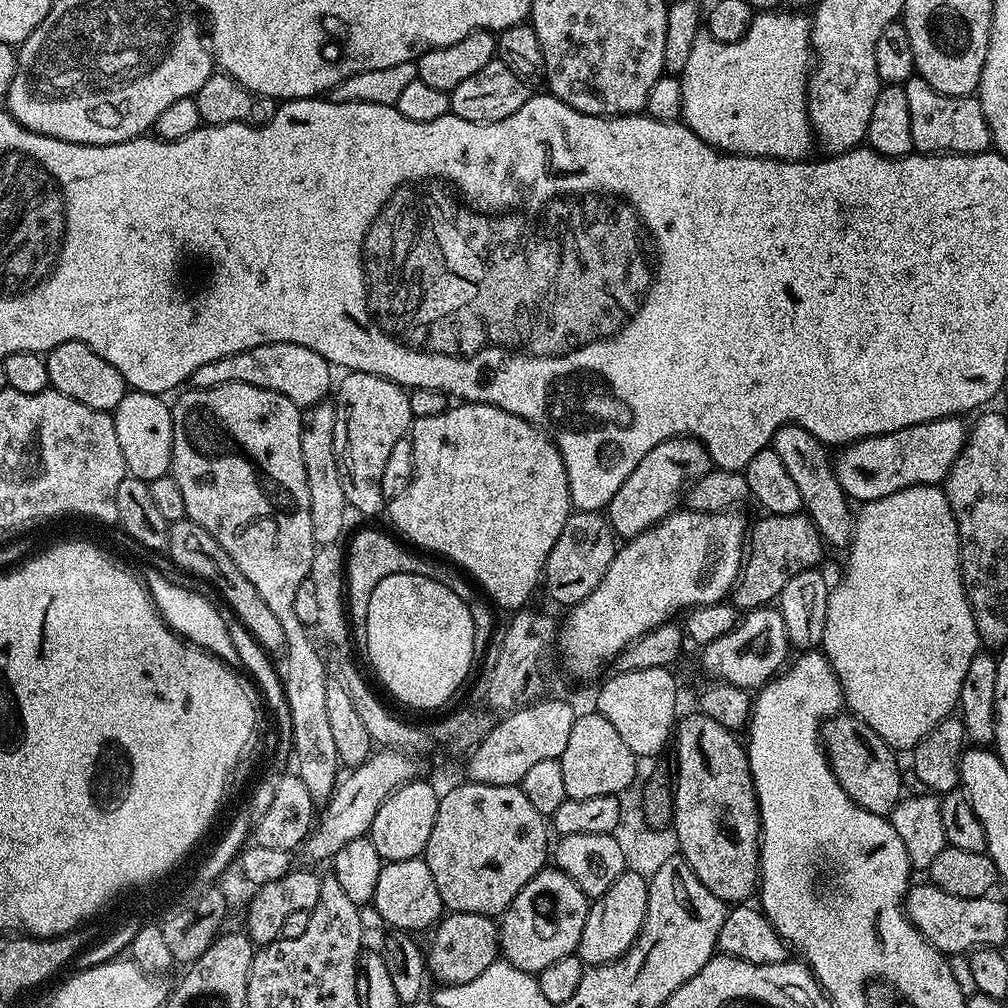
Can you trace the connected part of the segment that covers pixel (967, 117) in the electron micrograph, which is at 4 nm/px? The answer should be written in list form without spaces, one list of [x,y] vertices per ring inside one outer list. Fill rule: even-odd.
[[[913,74],[903,85],[906,102],[910,102],[910,134],[912,146],[920,154],[971,154],[987,152],[992,144],[990,126],[986,122],[986,114],[982,114],[982,106],[975,95],[951,96],[934,90],[918,74]]]

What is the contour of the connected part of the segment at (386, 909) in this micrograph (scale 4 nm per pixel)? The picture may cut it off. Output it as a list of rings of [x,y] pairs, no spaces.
[[[422,858],[385,863],[378,874],[371,907],[376,909],[385,925],[389,924],[389,929],[409,934],[417,934],[423,928],[431,929],[446,912],[442,894],[438,894],[438,886],[434,883],[434,874],[430,874],[430,866],[426,866]]]

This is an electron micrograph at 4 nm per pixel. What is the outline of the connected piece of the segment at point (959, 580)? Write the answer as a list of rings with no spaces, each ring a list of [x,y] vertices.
[[[919,484],[910,486],[906,490],[898,490],[886,498],[867,501],[859,509],[854,520],[852,543],[847,549],[848,565],[844,568],[844,577],[840,585],[833,587],[828,593],[828,609],[826,610],[826,626],[822,651],[830,662],[834,674],[844,691],[844,702],[847,711],[861,720],[870,730],[878,734],[879,738],[897,753],[915,748],[932,729],[944,719],[953,715],[954,709],[960,702],[962,682],[966,678],[966,670],[970,670],[970,662],[978,655],[982,648],[982,641],[968,595],[964,589],[964,575],[960,572],[960,535],[954,514],[950,510],[950,502],[944,497],[943,487],[934,484]]]

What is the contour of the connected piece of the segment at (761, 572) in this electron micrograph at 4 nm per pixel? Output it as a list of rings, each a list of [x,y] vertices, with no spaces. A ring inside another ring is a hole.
[[[795,512],[785,516],[771,514],[763,517],[750,528],[750,539],[746,544],[746,559],[740,569],[740,579],[730,593],[730,603],[741,610],[768,606],[782,594],[786,582],[794,574],[815,569],[826,553],[826,545],[807,514]]]

